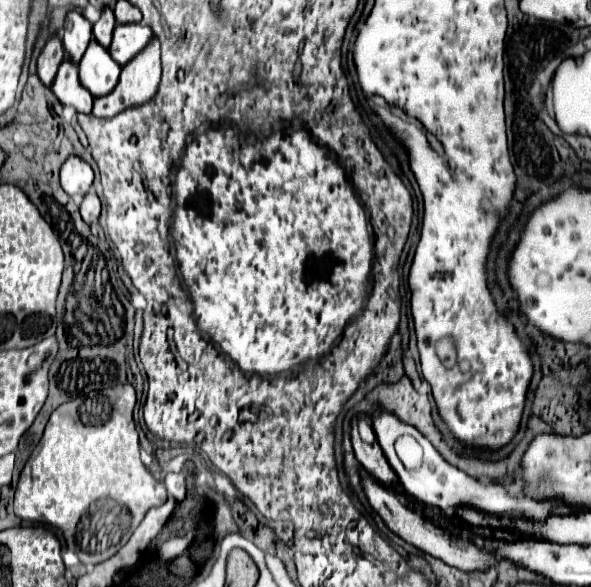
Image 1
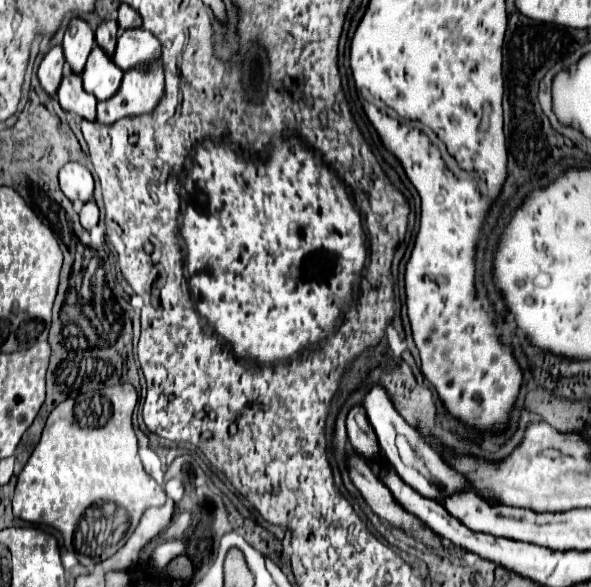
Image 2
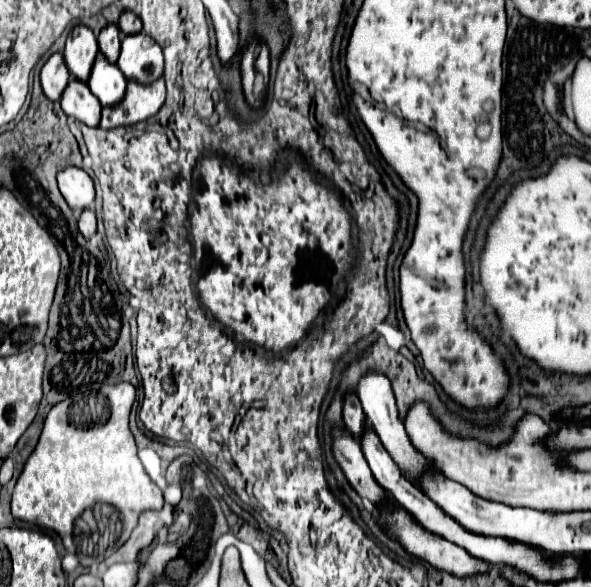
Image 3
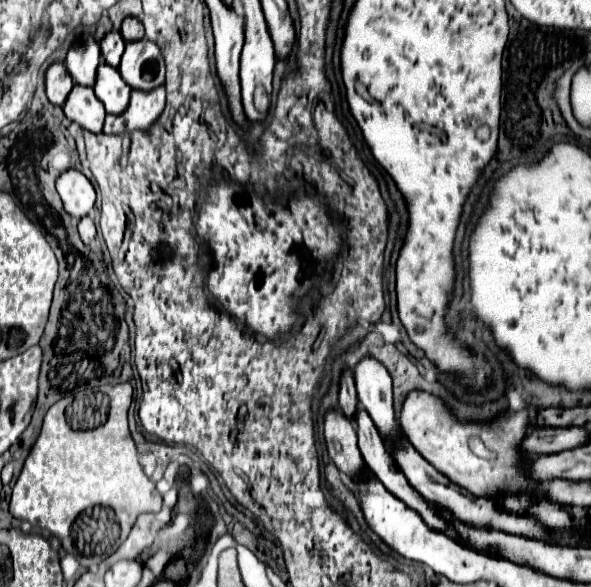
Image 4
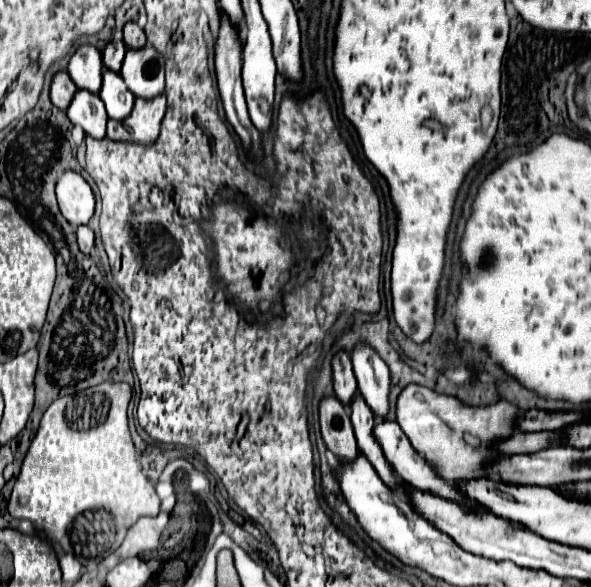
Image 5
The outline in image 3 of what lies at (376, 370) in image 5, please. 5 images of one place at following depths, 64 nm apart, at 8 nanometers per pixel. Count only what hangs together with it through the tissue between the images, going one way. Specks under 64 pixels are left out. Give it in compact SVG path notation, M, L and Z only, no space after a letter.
M366 372L366 374L362 374L362 378L358 380L358 398L362 402L362 408L364 408L364 414L366 414L368 422L370 422L370 426L376 430L376 434L378 434L380 442L384 444L384 448L394 458L394 462L400 466L404 476L414 482L424 472L424 468L428 468L432 464L412 446L412 442L410 442L410 438L408 438L406 430L404 430L402 418L398 416L392 386L388 384L388 378L382 372Z

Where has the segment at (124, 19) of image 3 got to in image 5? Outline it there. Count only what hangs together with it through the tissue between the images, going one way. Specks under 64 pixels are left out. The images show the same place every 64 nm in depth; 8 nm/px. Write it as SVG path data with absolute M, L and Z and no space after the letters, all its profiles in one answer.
M128 22L124 26L124 44L128 48L142 48L142 46L146 46L146 34L136 22Z

